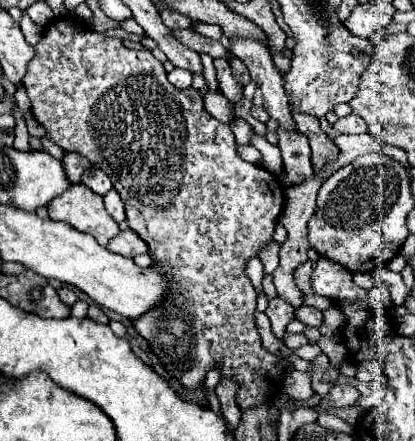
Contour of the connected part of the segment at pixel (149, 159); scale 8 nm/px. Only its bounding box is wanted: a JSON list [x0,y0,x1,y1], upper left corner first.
[23,18,285,408]

